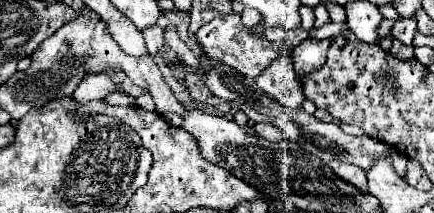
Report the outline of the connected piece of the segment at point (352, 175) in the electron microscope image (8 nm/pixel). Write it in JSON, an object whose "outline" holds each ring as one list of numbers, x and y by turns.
{"outline":[[333,159,333,161,329,163,329,167,331,167,331,171,333,171,341,181,353,185,361,195,367,195,367,193,369,193,369,191,367,191,367,177,365,177,365,173,363,173,359,167,349,165,349,163,343,163,343,161,339,161,339,159]]}

